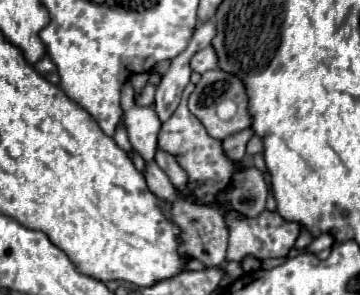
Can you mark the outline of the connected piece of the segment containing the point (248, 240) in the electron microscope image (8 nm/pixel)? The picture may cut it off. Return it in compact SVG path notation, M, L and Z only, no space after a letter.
M230 212L224 214L228 230L230 230L230 250L226 260L234 260L234 262L242 262L246 256L258 258L258 260L266 260L266 258L282 258L288 256L288 250L294 246L294 240L300 234L300 226L294 222L286 222L282 220L276 212L262 212L258 218L254 220L244 220L238 218L238 214Z

